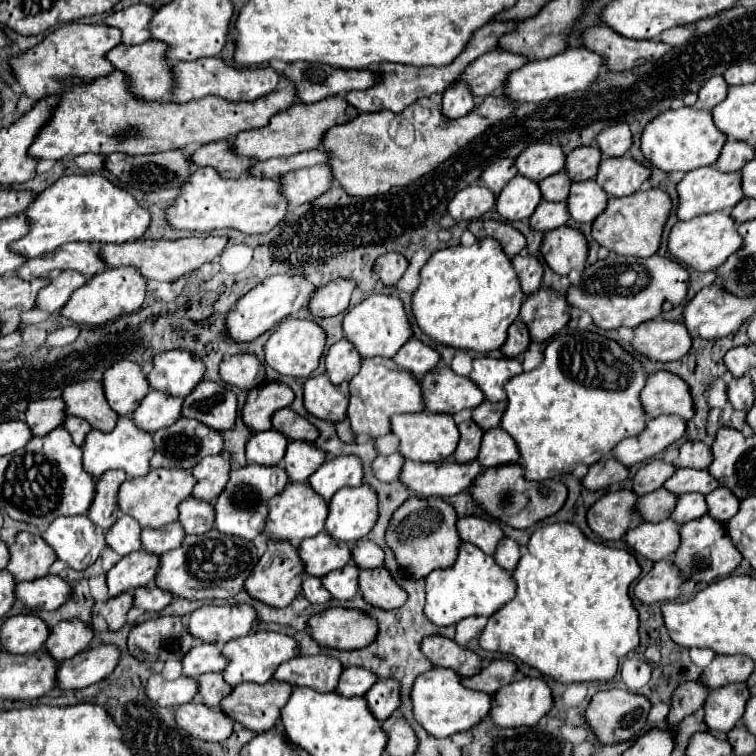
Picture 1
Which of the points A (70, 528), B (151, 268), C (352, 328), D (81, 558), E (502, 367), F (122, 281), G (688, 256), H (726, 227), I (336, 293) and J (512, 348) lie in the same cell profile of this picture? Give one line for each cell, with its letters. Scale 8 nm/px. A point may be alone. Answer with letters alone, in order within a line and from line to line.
A D
B
C
E
F
G H
I
J

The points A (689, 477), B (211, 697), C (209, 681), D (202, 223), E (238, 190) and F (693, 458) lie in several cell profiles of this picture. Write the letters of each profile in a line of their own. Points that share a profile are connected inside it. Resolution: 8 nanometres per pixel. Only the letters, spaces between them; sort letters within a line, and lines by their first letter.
A
B C
D E
F

